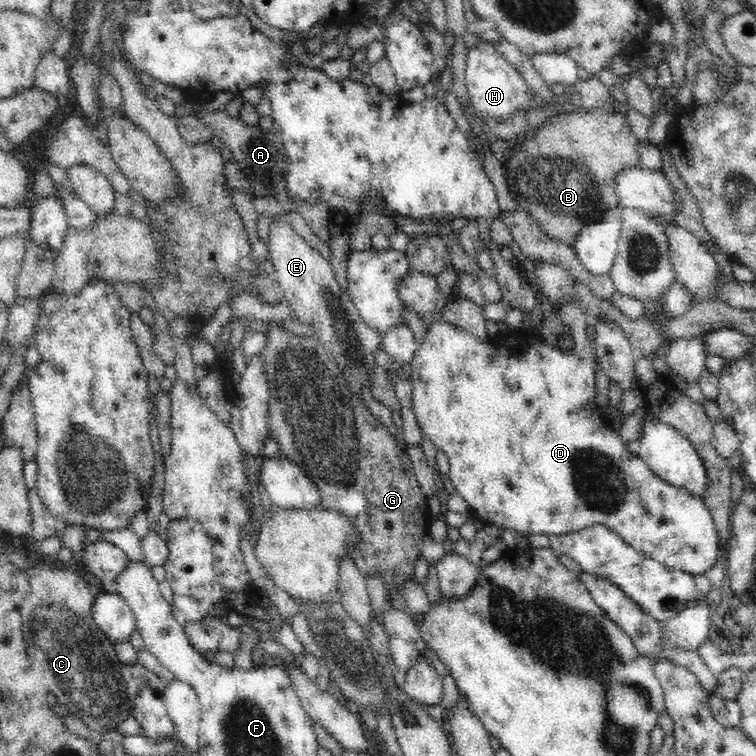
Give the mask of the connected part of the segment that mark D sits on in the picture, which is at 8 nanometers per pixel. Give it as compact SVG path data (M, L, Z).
M555 304L550 310L542 310L542 322L539 329L548 322L548 317L556 315L561 322L570 329L574 337L574 348L569 351L562 351L552 345L530 346L526 354L522 354L518 348L518 342L514 342L514 336L508 336L508 346L504 350L504 336L496 336L490 342L482 343L472 334L463 329L454 327L440 320L439 323L430 323L430 330L424 336L419 349L412 359L411 376L412 381L412 411L418 419L421 431L436 446L438 451L444 452L449 458L449 479L455 490L463 497L469 506L470 513L483 523L495 524L505 529L510 529L522 534L547 534L548 536L562 536L572 534L586 528L587 526L604 525L619 534L624 542L637 552L646 557L660 562L671 571L682 571L691 575L705 574L706 570L714 564L719 554L718 533L705 502L682 487L674 487L654 474L654 471L640 460L635 449L627 445L619 437L619 433L613 429L613 421L600 411L596 401L596 361L594 361L595 343L588 338L586 328L590 322L578 304Z

